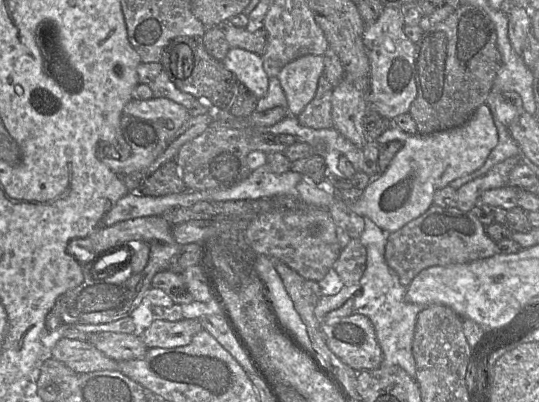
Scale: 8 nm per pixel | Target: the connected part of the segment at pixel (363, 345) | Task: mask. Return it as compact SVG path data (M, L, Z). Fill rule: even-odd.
M351 314L333 324L322 324L330 350L355 371L381 366L383 352L372 322L363 315Z

